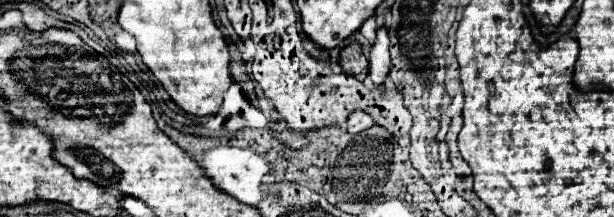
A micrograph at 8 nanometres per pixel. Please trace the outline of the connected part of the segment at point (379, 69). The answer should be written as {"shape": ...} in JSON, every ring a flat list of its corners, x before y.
{"shape":[[381,28,381,30,377,30,377,42,369,54,369,76,375,86,385,84,385,78,389,74,389,66,391,66,389,36,387,36,387,28]]}

